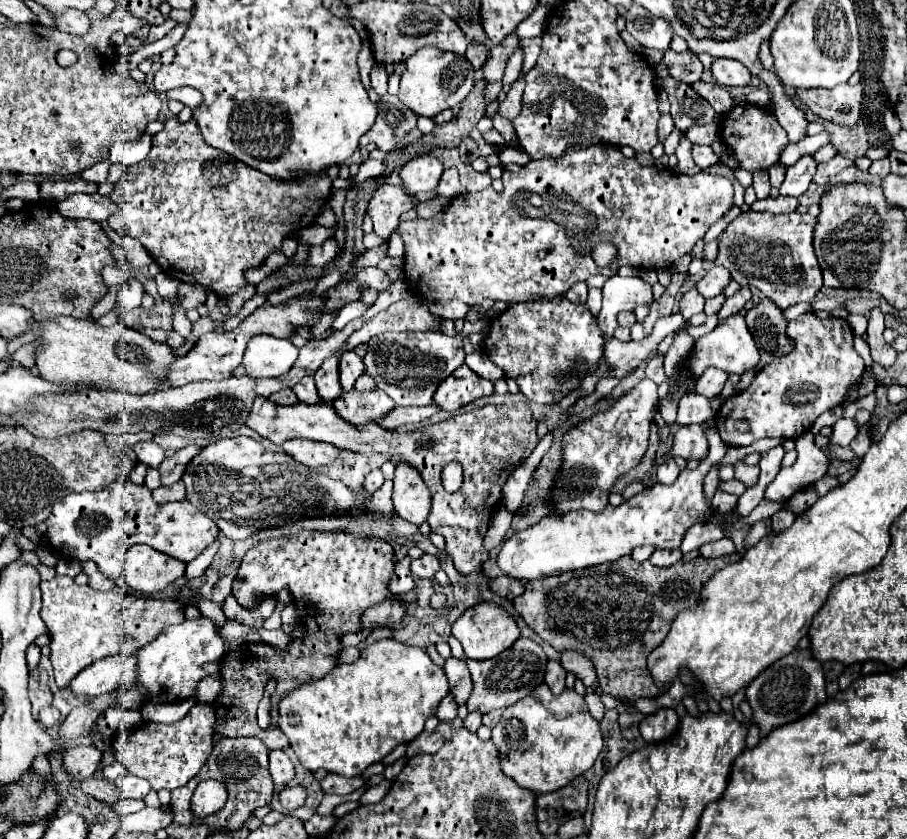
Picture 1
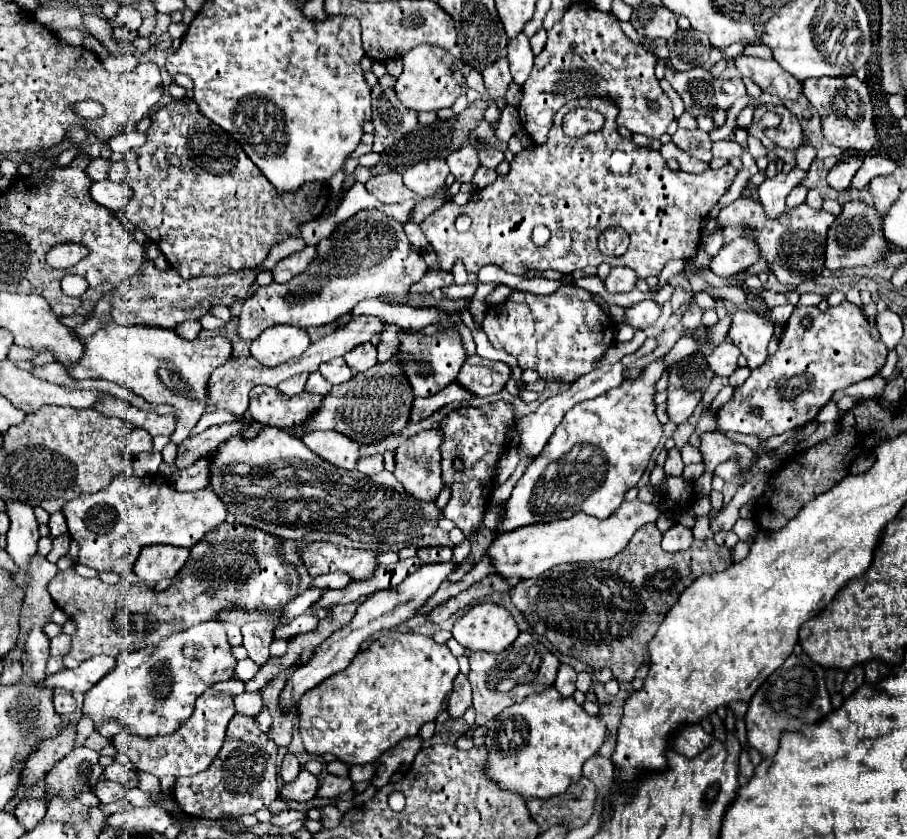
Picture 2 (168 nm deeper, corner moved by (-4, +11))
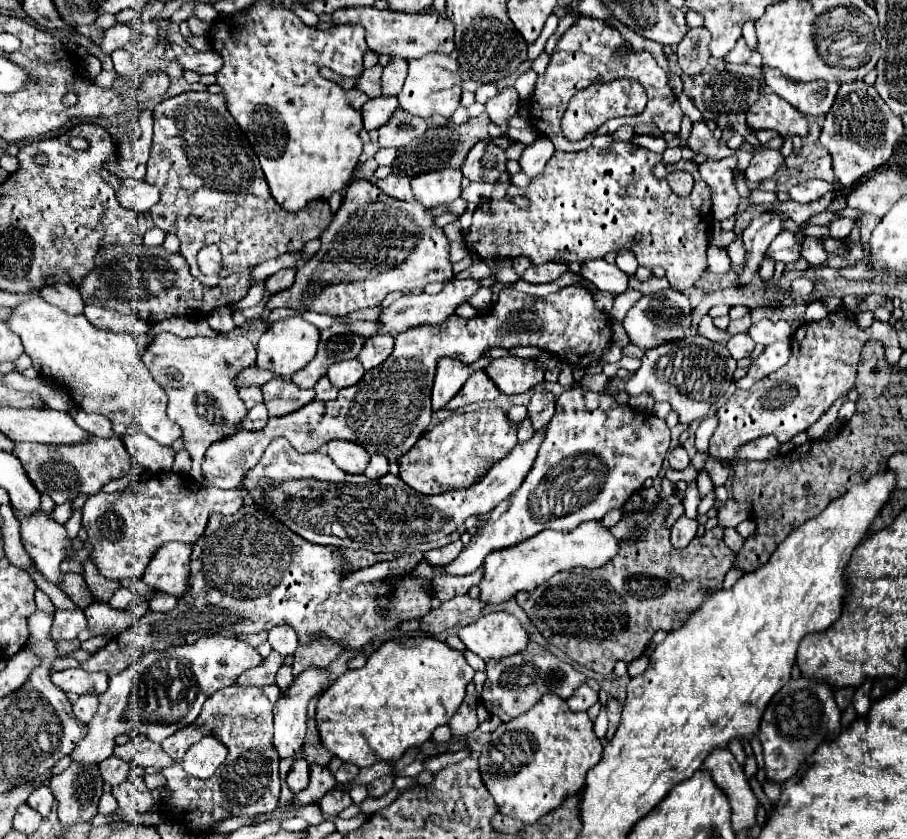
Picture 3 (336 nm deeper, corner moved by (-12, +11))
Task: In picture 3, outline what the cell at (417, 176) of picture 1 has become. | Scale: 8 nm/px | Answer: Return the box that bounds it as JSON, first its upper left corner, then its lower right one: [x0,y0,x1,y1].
[412,168,462,208]

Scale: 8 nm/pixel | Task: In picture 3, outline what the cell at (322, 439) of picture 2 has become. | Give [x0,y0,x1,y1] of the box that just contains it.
[326,440,370,474]

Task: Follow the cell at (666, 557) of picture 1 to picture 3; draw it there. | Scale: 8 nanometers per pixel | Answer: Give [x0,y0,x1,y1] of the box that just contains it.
[670,516,698,548]

